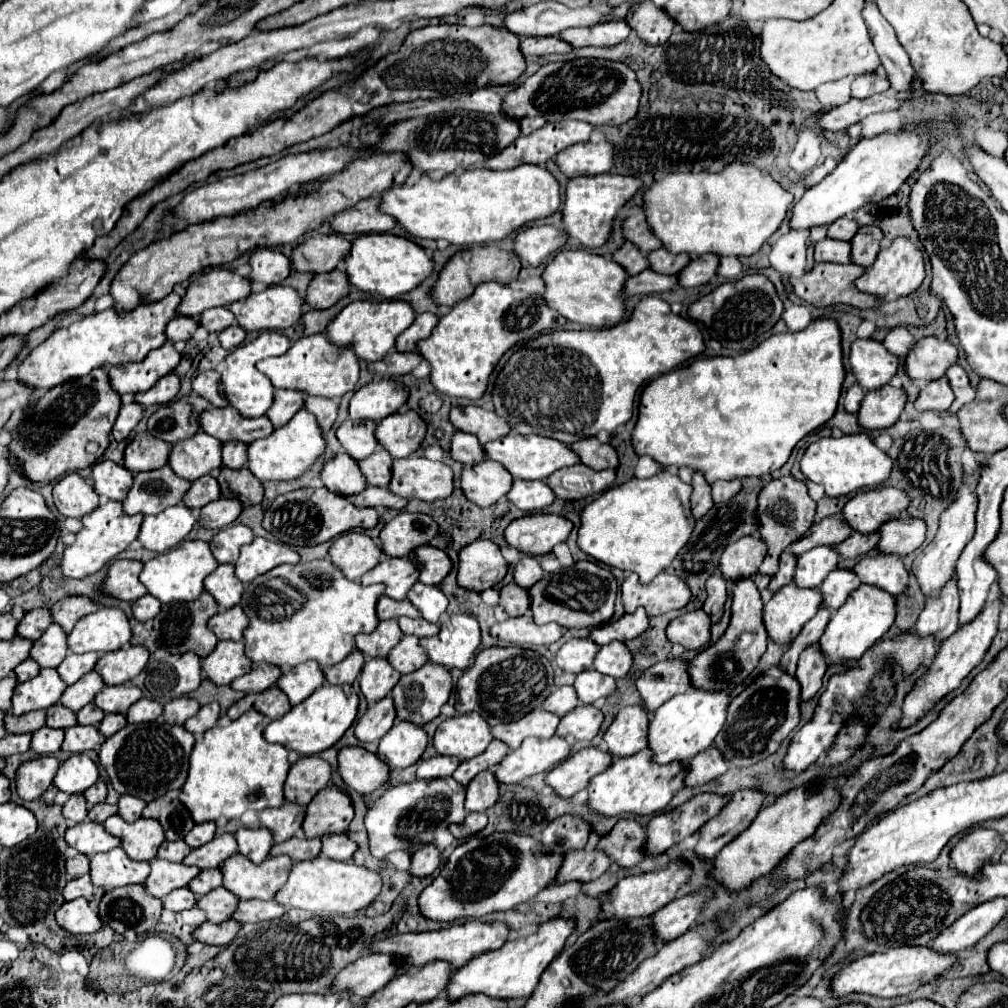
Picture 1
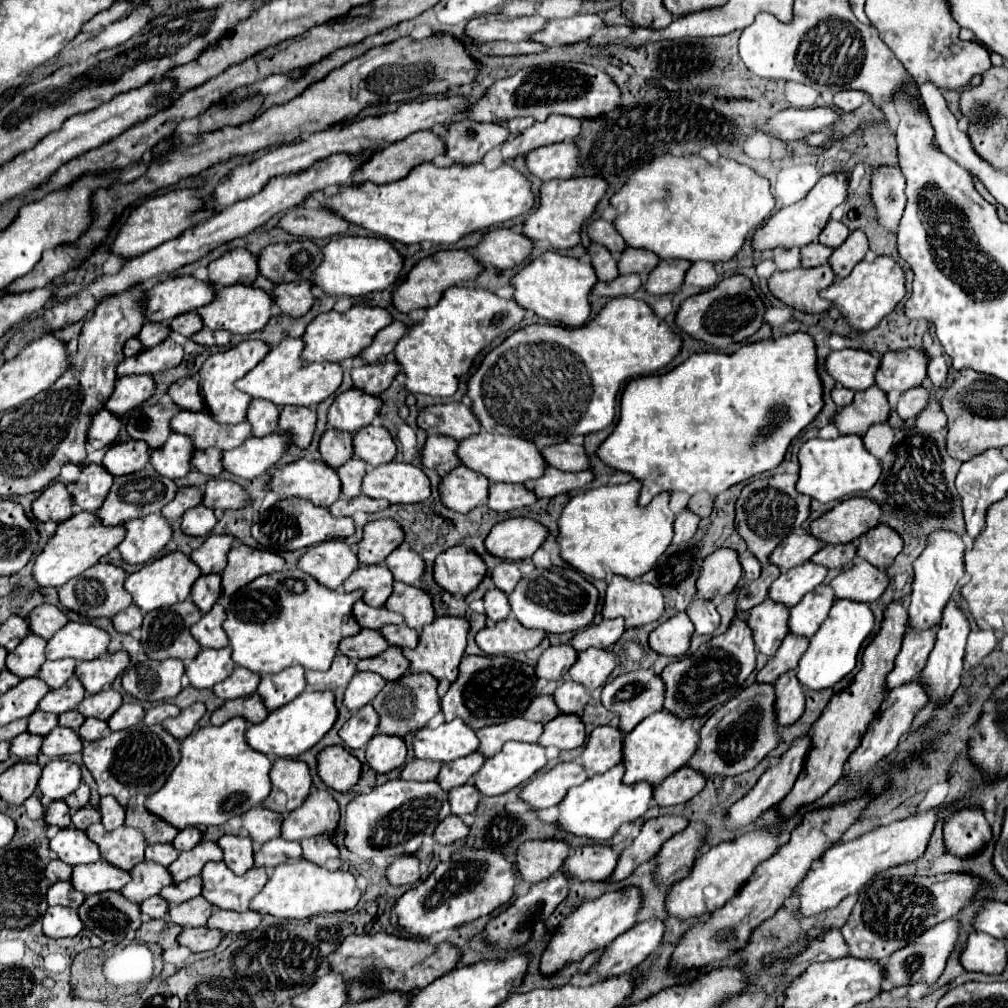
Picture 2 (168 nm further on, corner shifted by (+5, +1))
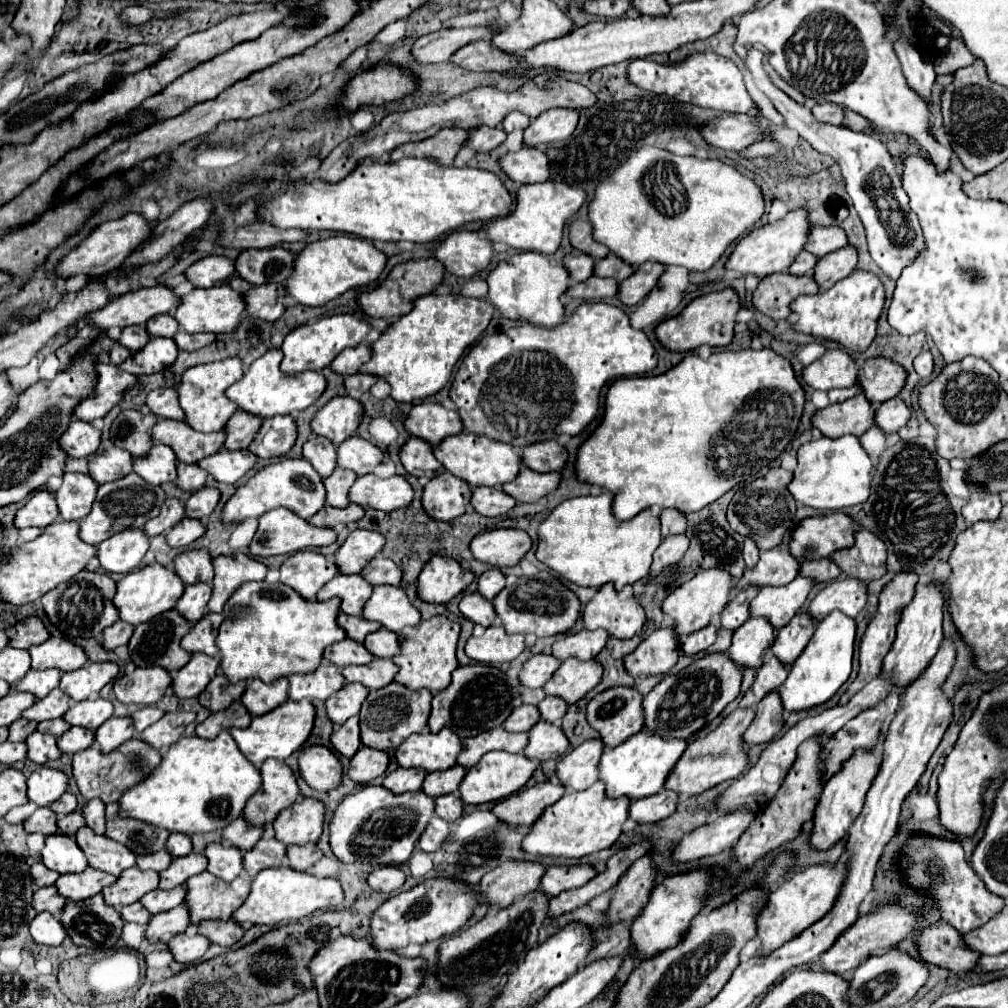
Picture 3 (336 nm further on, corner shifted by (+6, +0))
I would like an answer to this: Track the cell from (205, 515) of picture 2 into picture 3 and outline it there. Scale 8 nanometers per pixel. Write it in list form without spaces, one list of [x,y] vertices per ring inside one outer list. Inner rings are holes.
[[[183,519],[179,521],[169,533],[167,533],[167,543],[171,547],[187,547],[195,539],[199,539],[205,533],[205,527],[197,519]]]

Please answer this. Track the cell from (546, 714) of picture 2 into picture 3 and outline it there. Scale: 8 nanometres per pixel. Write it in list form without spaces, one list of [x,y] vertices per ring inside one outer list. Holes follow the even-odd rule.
[[[519,705],[507,717],[503,727],[511,733],[519,733],[519,731],[529,731],[537,721],[539,721],[539,711],[535,705]]]

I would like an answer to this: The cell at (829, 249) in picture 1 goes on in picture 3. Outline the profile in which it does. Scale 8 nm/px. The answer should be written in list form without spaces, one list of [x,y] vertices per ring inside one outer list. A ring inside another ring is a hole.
[[[801,251],[801,253],[795,257],[793,265],[789,265],[789,273],[791,273],[791,275],[805,275],[805,273],[811,275],[815,263],[817,263],[817,257],[813,257],[813,255],[807,253],[807,251]]]

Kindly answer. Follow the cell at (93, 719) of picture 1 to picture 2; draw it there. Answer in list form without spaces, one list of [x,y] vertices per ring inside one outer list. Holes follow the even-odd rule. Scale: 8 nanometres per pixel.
[[[70,710],[70,712],[66,712],[66,714],[60,714],[60,726],[66,726],[66,728],[74,728],[74,730],[78,730],[82,724],[84,724],[84,716],[78,712],[78,710]]]

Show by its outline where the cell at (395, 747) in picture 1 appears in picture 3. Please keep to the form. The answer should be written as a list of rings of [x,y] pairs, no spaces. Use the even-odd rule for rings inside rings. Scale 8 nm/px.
[[[359,747],[359,751],[351,757],[347,775],[351,781],[355,781],[359,785],[367,785],[373,779],[377,779],[379,775],[383,775],[387,765],[389,765],[389,755],[385,751]]]

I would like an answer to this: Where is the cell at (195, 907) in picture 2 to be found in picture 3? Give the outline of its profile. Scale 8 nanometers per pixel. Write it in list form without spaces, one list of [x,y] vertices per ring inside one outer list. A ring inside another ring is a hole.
[[[181,903],[179,907],[171,909],[171,911],[153,915],[147,923],[145,937],[149,939],[149,943],[157,943],[159,939],[163,939],[163,935],[183,933],[187,929],[187,925],[189,925],[189,911],[187,911],[187,905]]]

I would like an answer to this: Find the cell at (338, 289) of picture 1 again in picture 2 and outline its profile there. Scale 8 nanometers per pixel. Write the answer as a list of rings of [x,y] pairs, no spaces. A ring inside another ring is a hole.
[[[300,280],[294,284],[278,284],[274,288],[274,300],[284,314],[304,316],[314,306],[314,300],[316,300],[312,294],[312,288],[314,288],[312,280]]]

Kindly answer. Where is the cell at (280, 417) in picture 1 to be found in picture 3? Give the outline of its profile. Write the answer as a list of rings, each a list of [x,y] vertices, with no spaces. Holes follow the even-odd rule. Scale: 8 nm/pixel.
[[[235,411],[231,421],[225,423],[227,439],[225,439],[225,449],[223,451],[237,451],[237,449],[249,447],[249,443],[255,437],[255,433],[259,431],[259,427],[261,427],[259,417]]]

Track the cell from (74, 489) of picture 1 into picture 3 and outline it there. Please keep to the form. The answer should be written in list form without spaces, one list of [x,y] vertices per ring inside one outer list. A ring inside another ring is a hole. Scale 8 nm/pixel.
[[[35,491],[23,507],[17,509],[15,517],[13,517],[13,525],[17,529],[23,527],[47,527],[49,523],[53,523],[59,517],[57,511],[57,503],[53,499],[53,495],[49,491]]]

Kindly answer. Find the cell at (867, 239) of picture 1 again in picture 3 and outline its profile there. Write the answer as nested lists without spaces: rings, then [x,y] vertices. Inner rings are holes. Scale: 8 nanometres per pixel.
[[[847,245],[845,249],[839,249],[837,253],[829,253],[821,257],[813,269],[813,279],[817,281],[819,289],[831,289],[837,281],[841,281],[845,275],[849,275],[857,265],[857,251]]]

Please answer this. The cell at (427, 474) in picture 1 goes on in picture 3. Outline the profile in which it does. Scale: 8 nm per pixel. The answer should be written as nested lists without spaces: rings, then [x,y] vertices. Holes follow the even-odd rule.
[[[373,473],[361,475],[355,479],[353,487],[349,489],[351,503],[357,503],[361,507],[381,509],[385,513],[409,505],[411,499],[413,499],[413,489],[399,475],[393,475],[389,479],[379,479]]]

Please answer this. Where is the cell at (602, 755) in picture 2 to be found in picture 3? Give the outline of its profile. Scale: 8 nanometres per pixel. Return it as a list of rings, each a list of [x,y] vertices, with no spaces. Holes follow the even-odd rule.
[[[599,739],[583,741],[579,747],[563,755],[555,765],[555,777],[559,785],[571,791],[583,791],[593,785],[599,777],[599,757],[603,753],[603,743]]]

